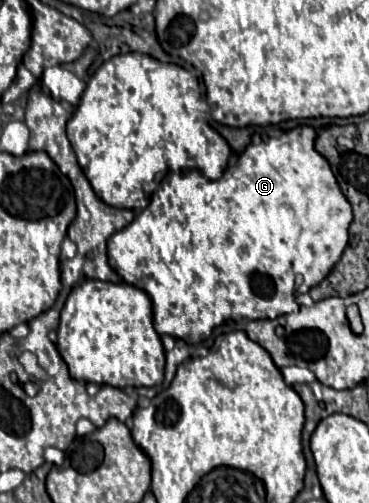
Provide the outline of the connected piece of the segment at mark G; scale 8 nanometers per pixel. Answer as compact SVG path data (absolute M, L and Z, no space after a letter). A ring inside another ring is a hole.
M310 125L296 127L280 137L274 137L266 143L260 145L248 145L246 151L238 157L236 165L228 167L224 175L218 181L206 179L200 171L188 171L188 173L170 173L166 179L162 179L158 191L152 195L152 201L146 209L140 211L140 215L126 225L122 231L114 233L108 239L108 263L110 267L124 279L126 283L142 289L148 293L152 299L152 309L154 309L154 329L160 335L170 335L176 339L186 341L188 345L202 343L204 339L210 337L212 329L218 327L220 323L232 319L232 321L242 321L242 319L276 319L280 315L296 313L300 310L300 305L295 297L308 293L310 287L318 285L336 265L340 259L346 243L348 243L348 225L352 221L352 207L342 195L336 177L330 171L328 161L316 153L314 149L314 139L316 139L316 129ZM302 275L302 285L296 287L296 277Z

